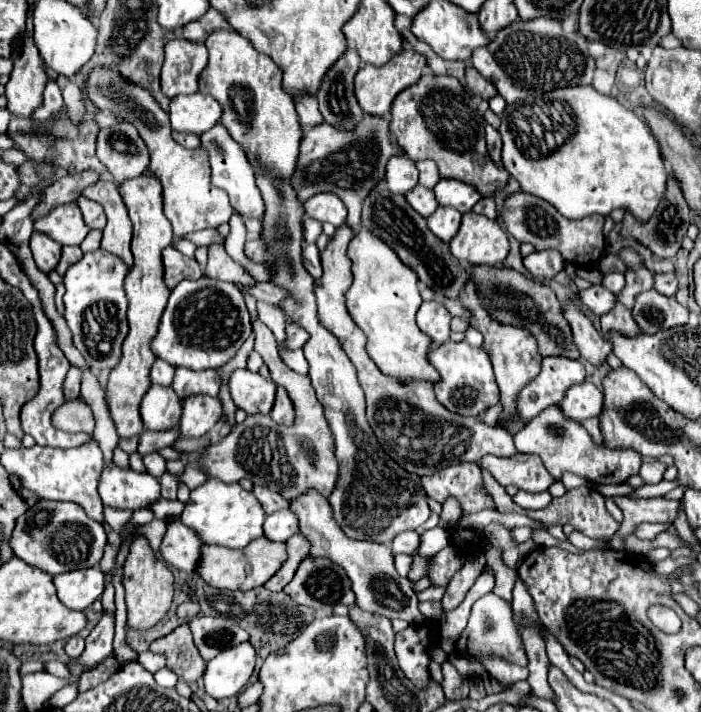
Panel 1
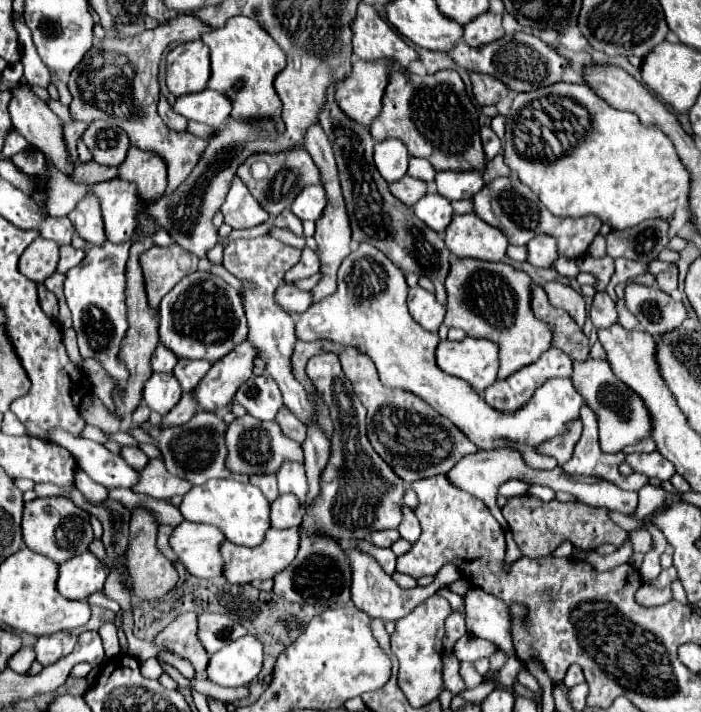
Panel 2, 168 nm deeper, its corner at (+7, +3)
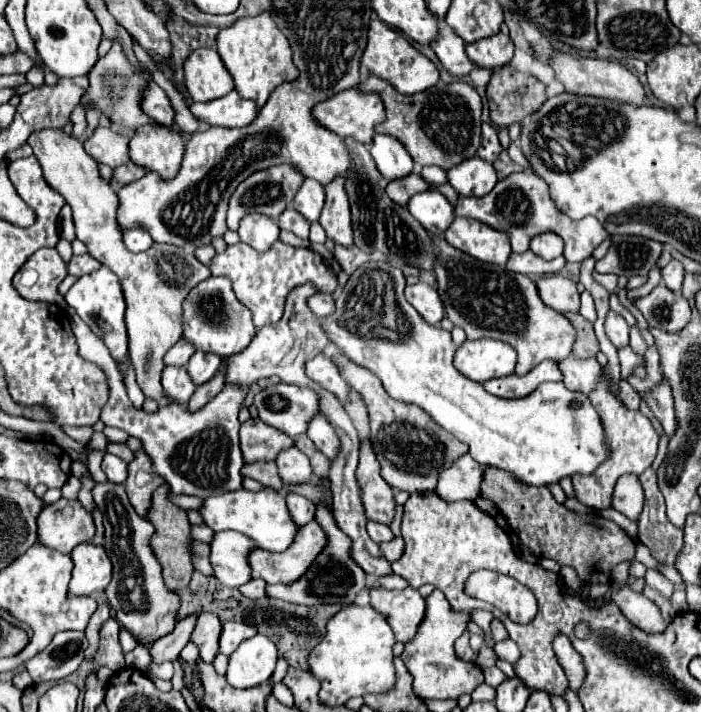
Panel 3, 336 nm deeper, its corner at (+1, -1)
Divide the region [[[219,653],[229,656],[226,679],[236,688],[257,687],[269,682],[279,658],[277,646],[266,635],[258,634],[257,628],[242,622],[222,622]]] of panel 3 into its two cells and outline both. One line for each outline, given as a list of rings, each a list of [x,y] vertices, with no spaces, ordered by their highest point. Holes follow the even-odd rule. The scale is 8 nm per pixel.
[[[222,622],[222,633],[219,641],[219,653],[231,656],[240,643],[257,635],[257,628],[242,622]]]
[[[257,634],[240,643],[229,656],[226,679],[232,687],[257,687],[269,682],[278,658],[278,649],[273,641],[266,635]]]

